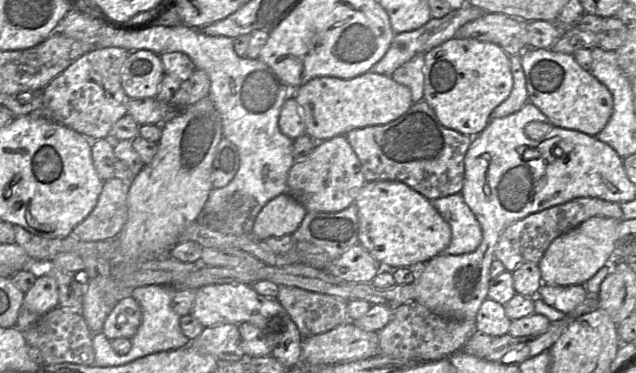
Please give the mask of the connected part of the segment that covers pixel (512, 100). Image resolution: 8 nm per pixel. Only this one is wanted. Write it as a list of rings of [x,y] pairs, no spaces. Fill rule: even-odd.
[[[521,54],[509,56],[513,87],[508,98],[493,110],[491,119],[511,115],[519,111],[528,102],[526,77],[521,62]]]

